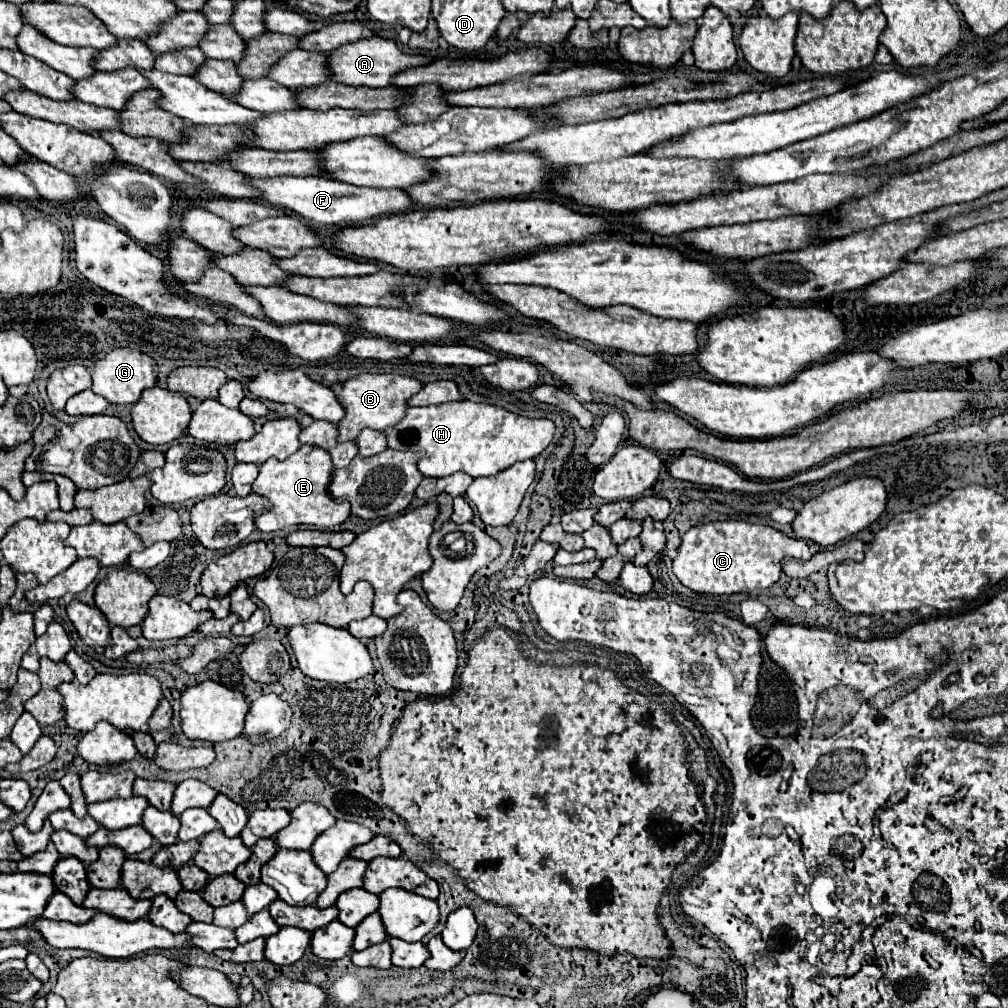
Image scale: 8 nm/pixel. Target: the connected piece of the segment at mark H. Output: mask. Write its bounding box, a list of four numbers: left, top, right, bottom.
[385,401,555,477]

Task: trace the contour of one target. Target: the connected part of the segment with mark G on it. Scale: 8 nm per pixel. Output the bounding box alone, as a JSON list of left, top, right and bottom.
[93,349,157,405]

